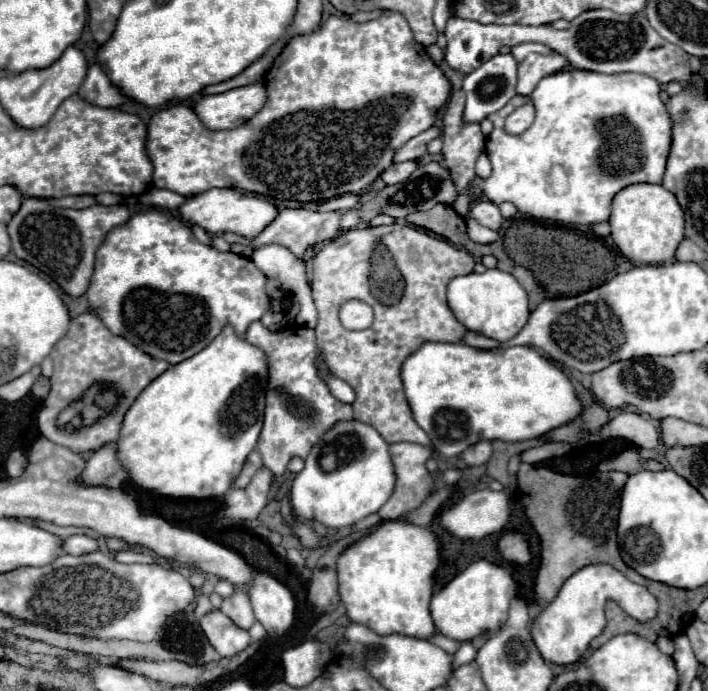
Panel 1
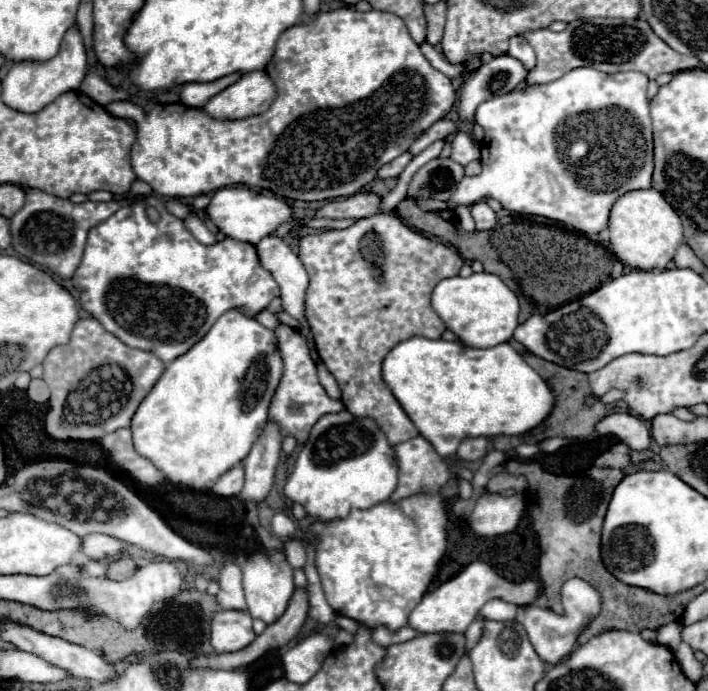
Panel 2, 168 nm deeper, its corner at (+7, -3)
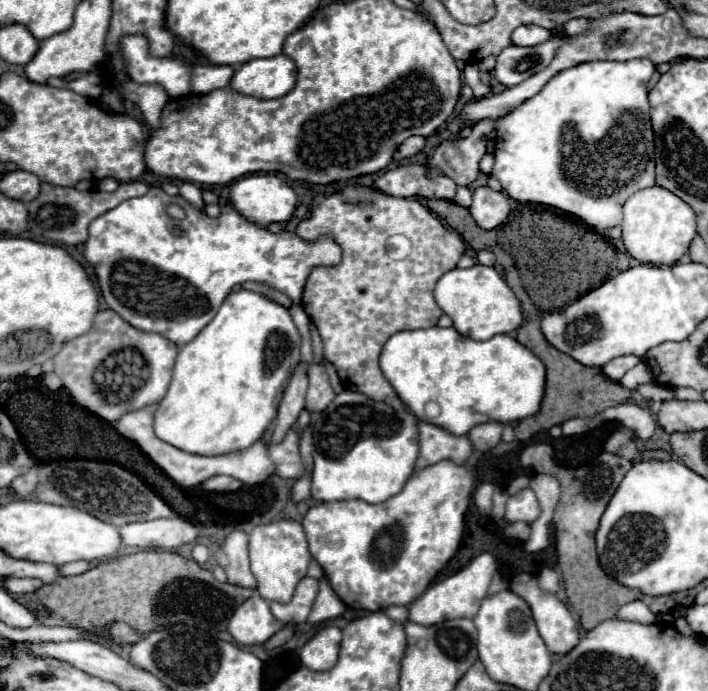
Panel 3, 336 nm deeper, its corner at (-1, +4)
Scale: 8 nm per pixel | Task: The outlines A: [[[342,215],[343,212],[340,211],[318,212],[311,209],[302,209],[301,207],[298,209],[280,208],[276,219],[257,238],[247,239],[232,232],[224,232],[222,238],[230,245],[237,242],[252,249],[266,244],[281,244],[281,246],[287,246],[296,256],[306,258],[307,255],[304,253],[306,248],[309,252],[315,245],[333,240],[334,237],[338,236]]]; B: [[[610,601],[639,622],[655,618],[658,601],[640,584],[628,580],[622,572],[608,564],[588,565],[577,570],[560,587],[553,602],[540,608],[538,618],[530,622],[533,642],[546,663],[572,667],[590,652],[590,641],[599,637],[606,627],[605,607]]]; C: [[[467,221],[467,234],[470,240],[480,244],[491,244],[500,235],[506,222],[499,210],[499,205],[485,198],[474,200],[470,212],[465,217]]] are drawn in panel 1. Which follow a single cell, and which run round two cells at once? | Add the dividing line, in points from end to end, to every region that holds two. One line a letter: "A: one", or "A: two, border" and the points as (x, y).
A: one
B: one
C: two, border (466, 220), (472, 218), (491, 229), (499, 231)

